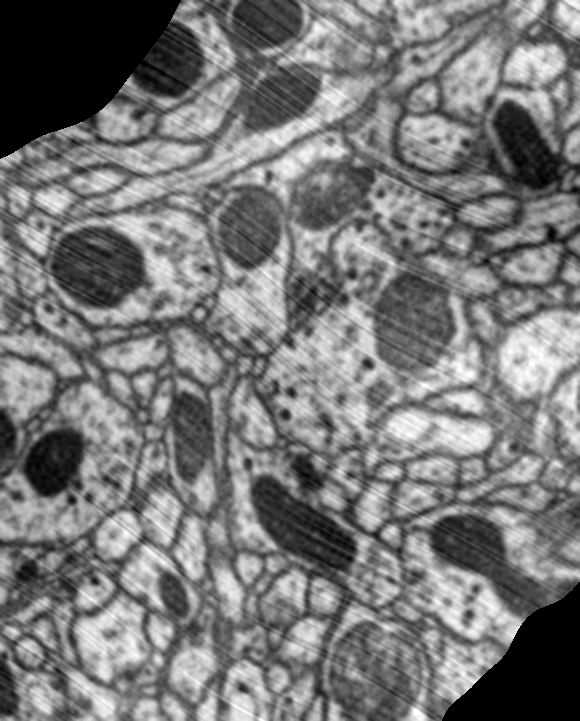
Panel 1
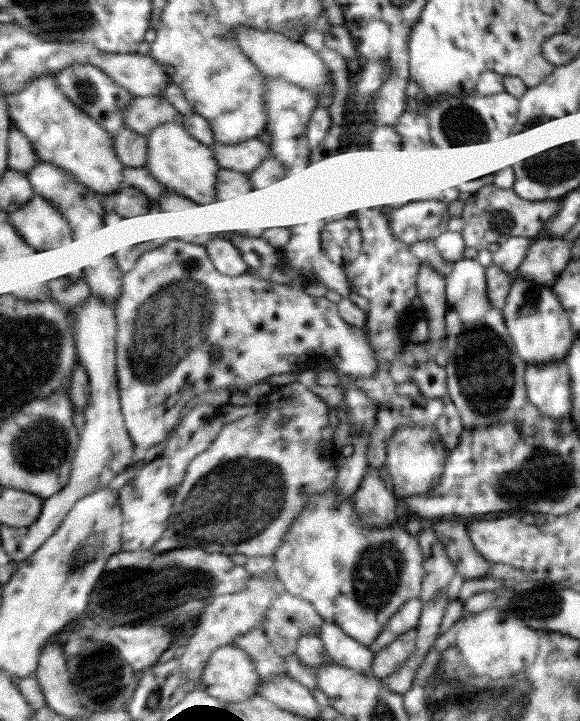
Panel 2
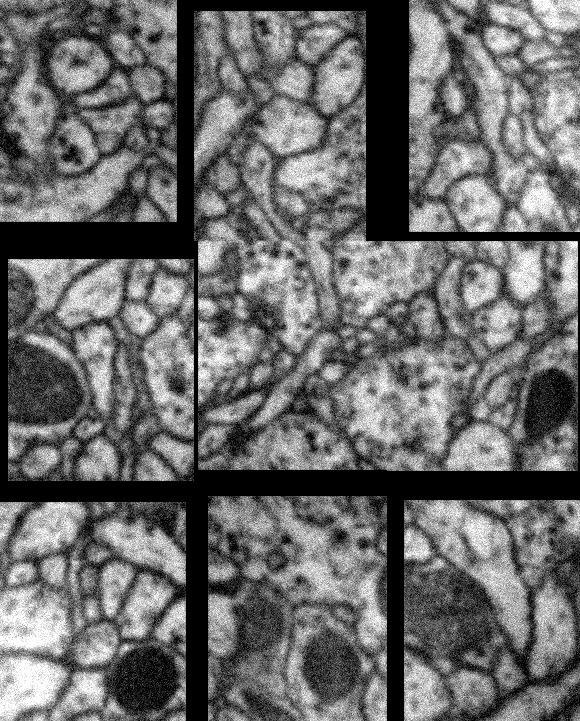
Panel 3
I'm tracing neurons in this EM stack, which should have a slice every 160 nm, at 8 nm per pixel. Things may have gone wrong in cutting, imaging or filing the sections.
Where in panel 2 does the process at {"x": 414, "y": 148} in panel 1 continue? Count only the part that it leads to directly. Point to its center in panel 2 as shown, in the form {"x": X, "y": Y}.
{"x": 37, "y": 453}

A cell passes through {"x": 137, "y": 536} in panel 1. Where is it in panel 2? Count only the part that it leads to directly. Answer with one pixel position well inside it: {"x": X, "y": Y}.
{"x": 549, "y": 388}

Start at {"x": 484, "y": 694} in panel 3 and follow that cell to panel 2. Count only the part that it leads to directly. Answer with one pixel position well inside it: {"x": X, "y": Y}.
{"x": 103, "y": 450}

